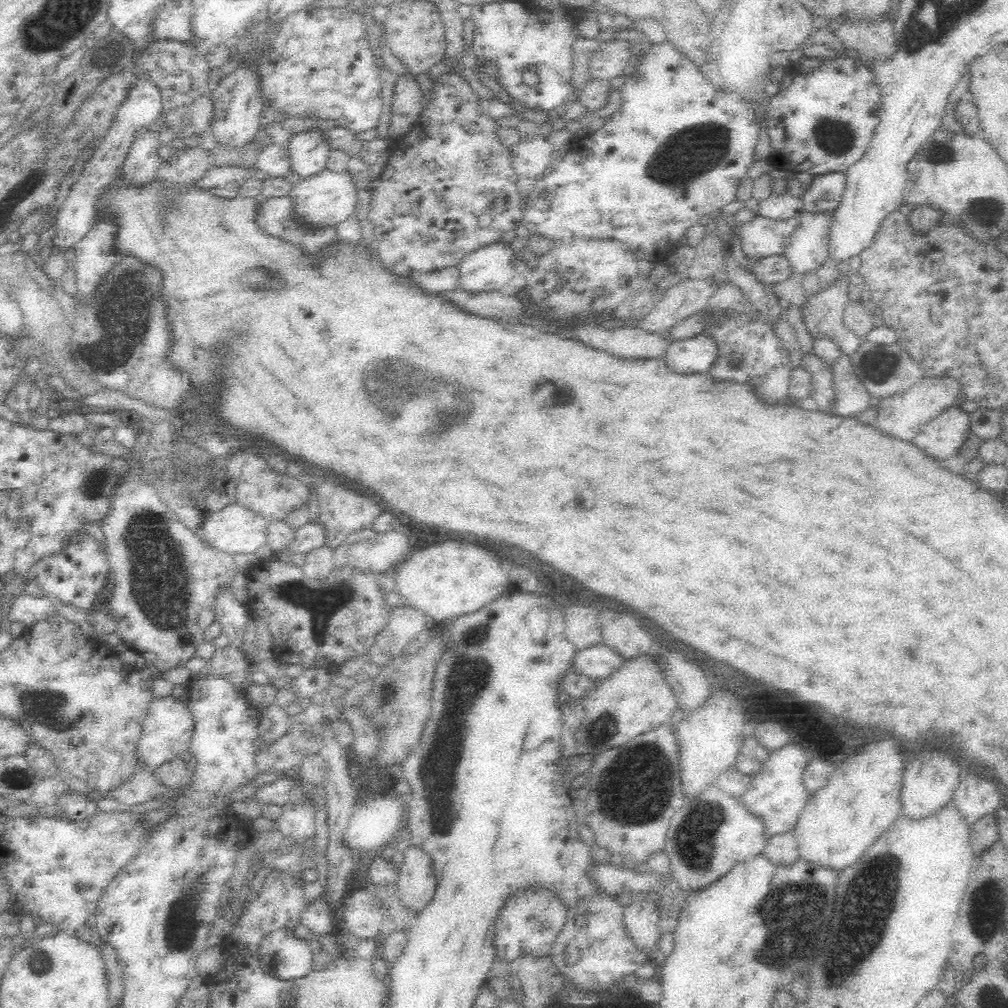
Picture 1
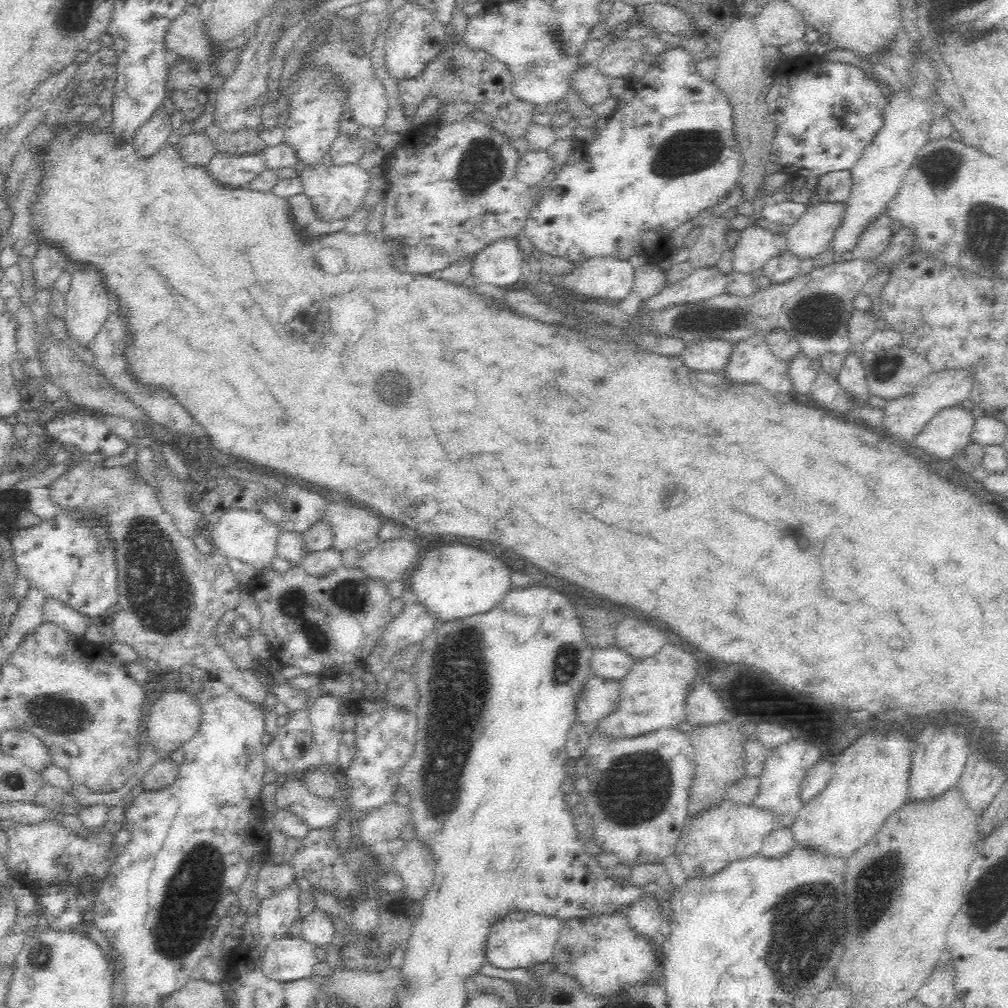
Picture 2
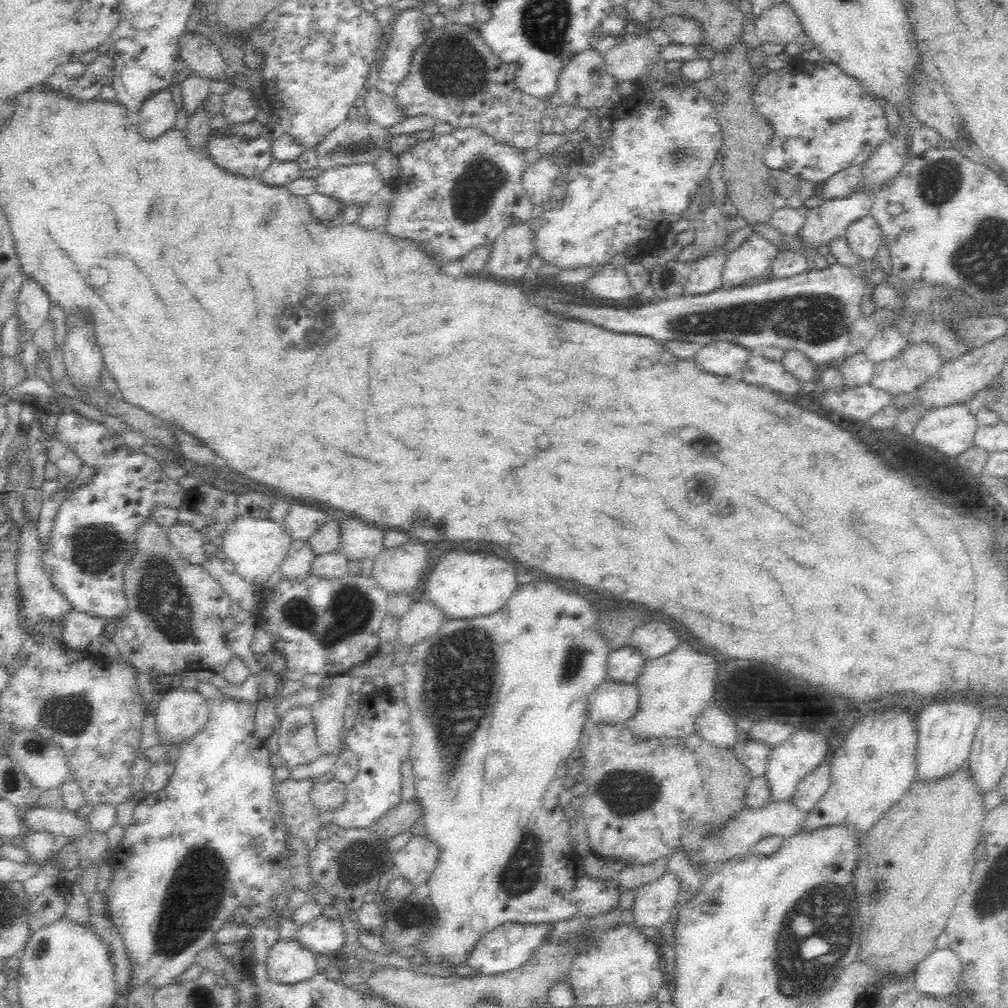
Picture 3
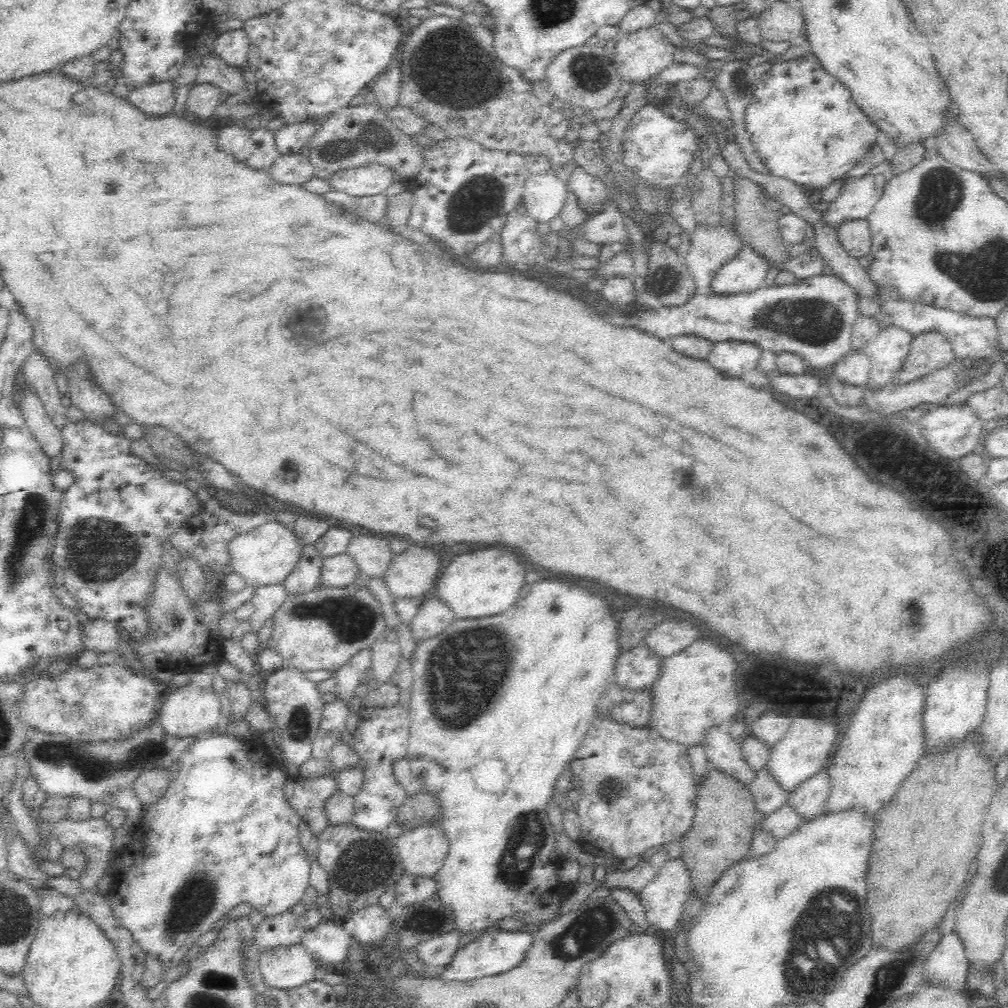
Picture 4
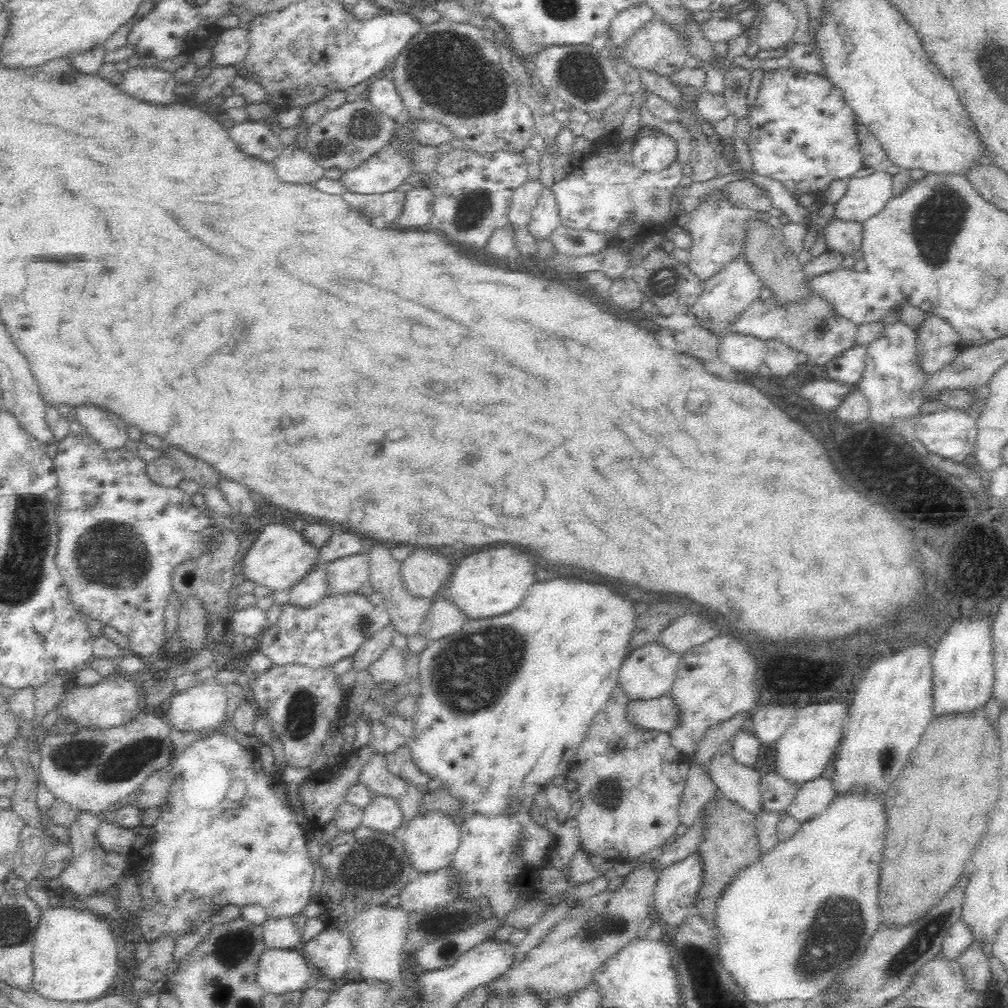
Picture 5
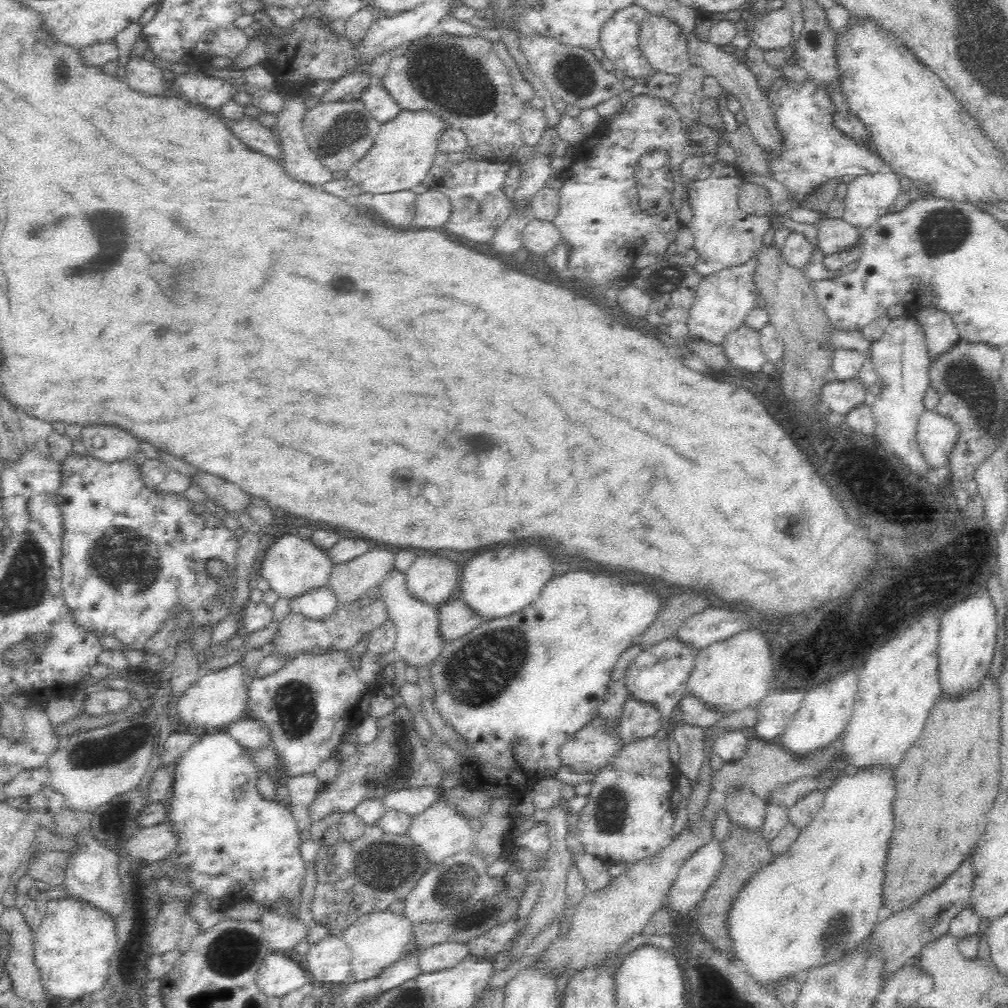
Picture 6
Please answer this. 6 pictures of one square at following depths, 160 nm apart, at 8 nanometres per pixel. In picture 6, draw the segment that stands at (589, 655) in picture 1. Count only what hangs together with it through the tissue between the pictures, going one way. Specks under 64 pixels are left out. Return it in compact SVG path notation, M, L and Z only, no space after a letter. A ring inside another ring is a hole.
M667 639L659 644L642 649L636 658L625 667L624 682L629 698L654 705L660 711L661 728L656 732L658 738L668 740L668 716L672 714L674 704L678 698L685 695L684 682L688 672L692 670L697 651L685 646L676 639Z

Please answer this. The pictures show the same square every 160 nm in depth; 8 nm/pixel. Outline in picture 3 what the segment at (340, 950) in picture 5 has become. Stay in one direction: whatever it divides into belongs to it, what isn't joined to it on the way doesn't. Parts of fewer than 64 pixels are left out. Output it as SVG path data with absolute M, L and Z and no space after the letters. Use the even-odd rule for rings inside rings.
M324 915L316 916L314 920L301 925L296 939L316 954L328 954L331 957L340 954L345 942L341 922Z

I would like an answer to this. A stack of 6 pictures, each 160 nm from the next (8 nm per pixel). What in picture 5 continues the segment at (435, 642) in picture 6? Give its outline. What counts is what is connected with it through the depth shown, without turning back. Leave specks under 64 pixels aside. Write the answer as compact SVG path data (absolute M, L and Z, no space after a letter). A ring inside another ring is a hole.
M370 544L363 548L362 554L366 555L368 566L367 584L373 587L374 591L380 592L383 595L383 603L389 610L392 625L396 628L396 632L402 632L406 636L414 635L418 632L418 626L430 606L429 600L421 598L414 598L408 595L404 589L401 588L399 569L400 562L396 560L390 553L390 550L382 544Z

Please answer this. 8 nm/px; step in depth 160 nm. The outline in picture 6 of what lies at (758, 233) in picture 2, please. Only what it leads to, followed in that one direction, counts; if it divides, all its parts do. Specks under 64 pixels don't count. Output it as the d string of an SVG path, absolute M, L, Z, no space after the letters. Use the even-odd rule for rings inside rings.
M756 259L729 266L714 274L701 277L701 281L687 318L689 336L721 343L726 334L743 324L747 314L757 307L760 291L754 282Z

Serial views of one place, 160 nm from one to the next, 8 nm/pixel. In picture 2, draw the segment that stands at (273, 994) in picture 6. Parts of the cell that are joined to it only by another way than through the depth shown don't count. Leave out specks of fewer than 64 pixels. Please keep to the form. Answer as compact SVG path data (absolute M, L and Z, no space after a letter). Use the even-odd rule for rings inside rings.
M282 936L272 940L262 950L264 974L288 984L312 977L320 967L320 961L314 955L315 947L301 936Z

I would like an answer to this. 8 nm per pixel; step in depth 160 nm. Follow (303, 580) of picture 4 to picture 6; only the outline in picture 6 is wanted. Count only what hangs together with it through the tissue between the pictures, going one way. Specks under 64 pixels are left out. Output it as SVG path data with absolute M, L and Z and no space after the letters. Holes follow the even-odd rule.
M328 584L315 587L298 596L289 598L292 612L298 612L308 618L322 618L336 608L337 598Z

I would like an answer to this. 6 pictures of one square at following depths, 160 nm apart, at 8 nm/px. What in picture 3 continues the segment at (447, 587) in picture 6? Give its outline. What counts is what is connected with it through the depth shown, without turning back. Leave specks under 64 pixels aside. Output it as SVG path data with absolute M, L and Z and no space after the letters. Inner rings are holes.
M404 542L394 548L384 548L373 557L371 578L389 593L394 590L413 591L428 568L428 554L422 544Z

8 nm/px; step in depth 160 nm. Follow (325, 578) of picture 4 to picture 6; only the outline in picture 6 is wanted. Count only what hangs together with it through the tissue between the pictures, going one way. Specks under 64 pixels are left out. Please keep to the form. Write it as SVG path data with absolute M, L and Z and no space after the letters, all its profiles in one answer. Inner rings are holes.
M369 549L349 562L334 563L327 584L337 602L352 602L375 590L392 568L392 554L388 550Z

